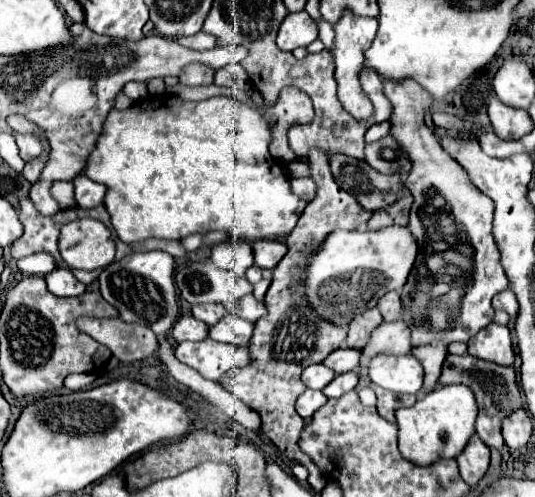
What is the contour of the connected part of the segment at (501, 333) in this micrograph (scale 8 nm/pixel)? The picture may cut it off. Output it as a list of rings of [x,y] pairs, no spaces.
[[[491,322],[487,328],[477,332],[477,336],[469,340],[469,354],[495,364],[513,366],[515,352],[509,328],[505,324]]]

